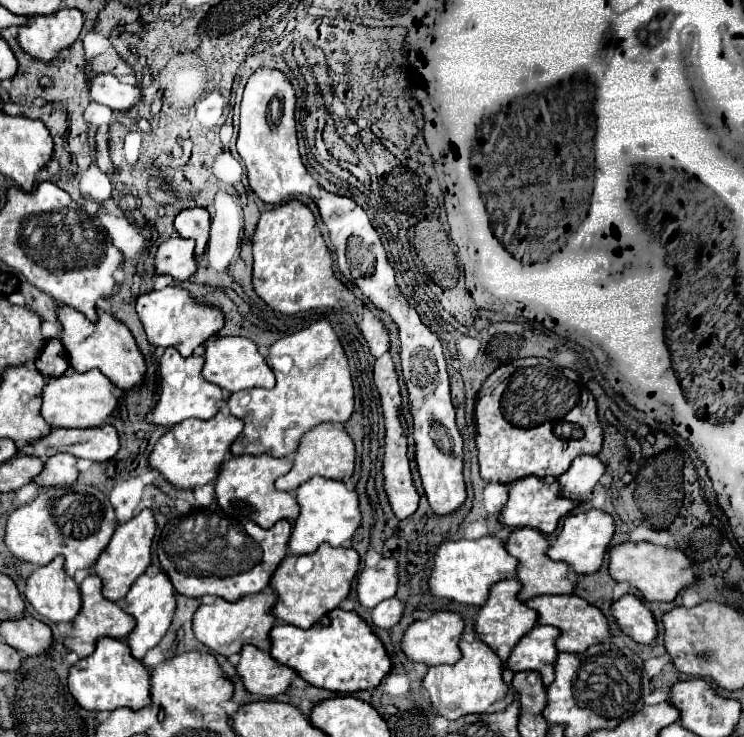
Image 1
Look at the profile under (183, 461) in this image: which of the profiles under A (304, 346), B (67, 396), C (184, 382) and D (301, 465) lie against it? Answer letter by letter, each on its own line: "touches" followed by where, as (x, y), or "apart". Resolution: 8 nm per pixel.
A: touches (240, 431)
B: apart
C: touches (195, 418)
D: apart

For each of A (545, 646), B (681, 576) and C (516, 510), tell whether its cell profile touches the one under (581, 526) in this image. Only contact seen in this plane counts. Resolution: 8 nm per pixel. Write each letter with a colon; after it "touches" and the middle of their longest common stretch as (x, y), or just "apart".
A: apart
B: touches (608, 551)
C: touches (561, 520)

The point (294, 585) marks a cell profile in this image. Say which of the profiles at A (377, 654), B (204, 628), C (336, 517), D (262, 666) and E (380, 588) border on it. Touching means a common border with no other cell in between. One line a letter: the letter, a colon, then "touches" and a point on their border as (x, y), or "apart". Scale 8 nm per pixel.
A: touches (312, 625)
B: touches (275, 604)
C: touches (319, 546)
D: apart
E: touches (357, 576)

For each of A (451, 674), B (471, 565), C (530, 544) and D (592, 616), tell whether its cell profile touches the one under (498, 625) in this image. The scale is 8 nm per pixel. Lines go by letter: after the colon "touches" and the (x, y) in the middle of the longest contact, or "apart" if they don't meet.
A: touches (483, 640)
B: touches (492, 586)
C: touches (520, 590)
D: touches (534, 610)

